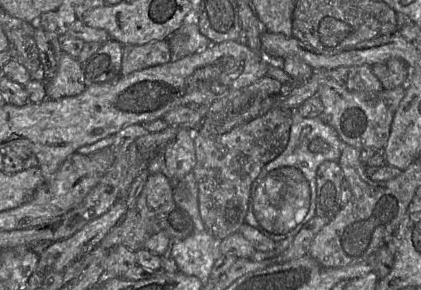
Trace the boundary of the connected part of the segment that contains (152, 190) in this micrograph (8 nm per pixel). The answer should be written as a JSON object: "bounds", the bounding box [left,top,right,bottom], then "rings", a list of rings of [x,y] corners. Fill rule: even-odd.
{"bounds":[99,172,194,252],"rings":[[[157,172],[149,175],[136,207],[127,211],[122,221],[101,240],[99,247],[109,251],[123,245],[136,252],[145,249],[145,241],[161,231],[166,231],[173,241],[179,241],[193,233],[194,223],[188,213],[176,204],[174,183],[163,172]]]}

